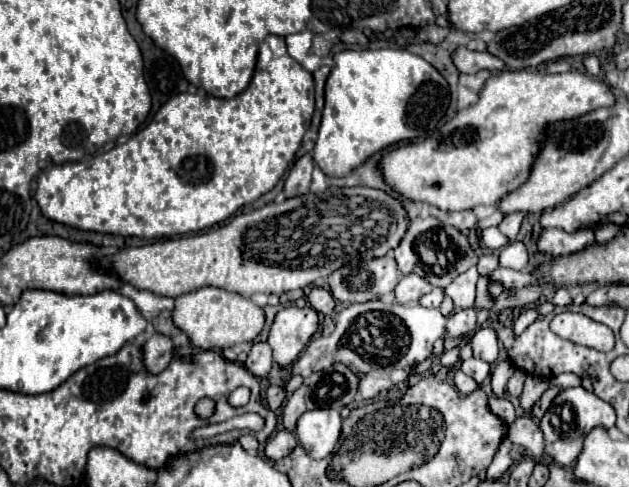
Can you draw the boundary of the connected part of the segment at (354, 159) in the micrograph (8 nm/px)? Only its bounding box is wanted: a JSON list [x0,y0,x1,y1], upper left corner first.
[313,49,449,177]

